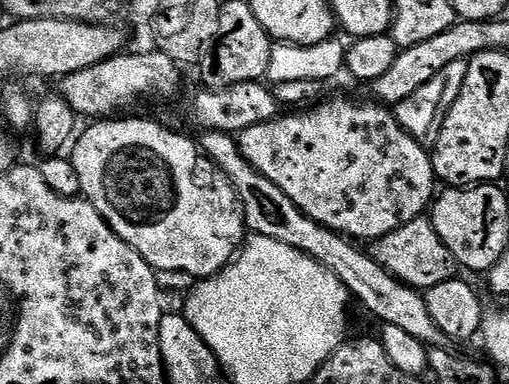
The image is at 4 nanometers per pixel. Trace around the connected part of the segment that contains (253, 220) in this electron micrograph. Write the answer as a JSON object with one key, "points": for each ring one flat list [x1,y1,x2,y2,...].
{"points":[[209,130,201,133,200,147,204,155,213,162,228,178,228,182,234,188,234,193,238,195,238,200,242,203,242,213,246,219,246,227,255,236,272,238,276,242,284,242,284,246,292,246,304,254,308,254,316,262,320,262,344,286,350,291,351,297,358,300,378,319,379,325,397,326,399,330,405,330,412,334,425,346,438,346,443,343,444,335,432,320,426,306,425,295,417,288,409,288,404,282,400,282,384,266,380,266,370,256,369,251,362,252,355,241,342,236,339,232,333,232,331,228,325,228,316,223,312,218,308,218,264,174,257,172,248,161,242,156,242,150,238,147,237,139,229,132,211,132]]}

